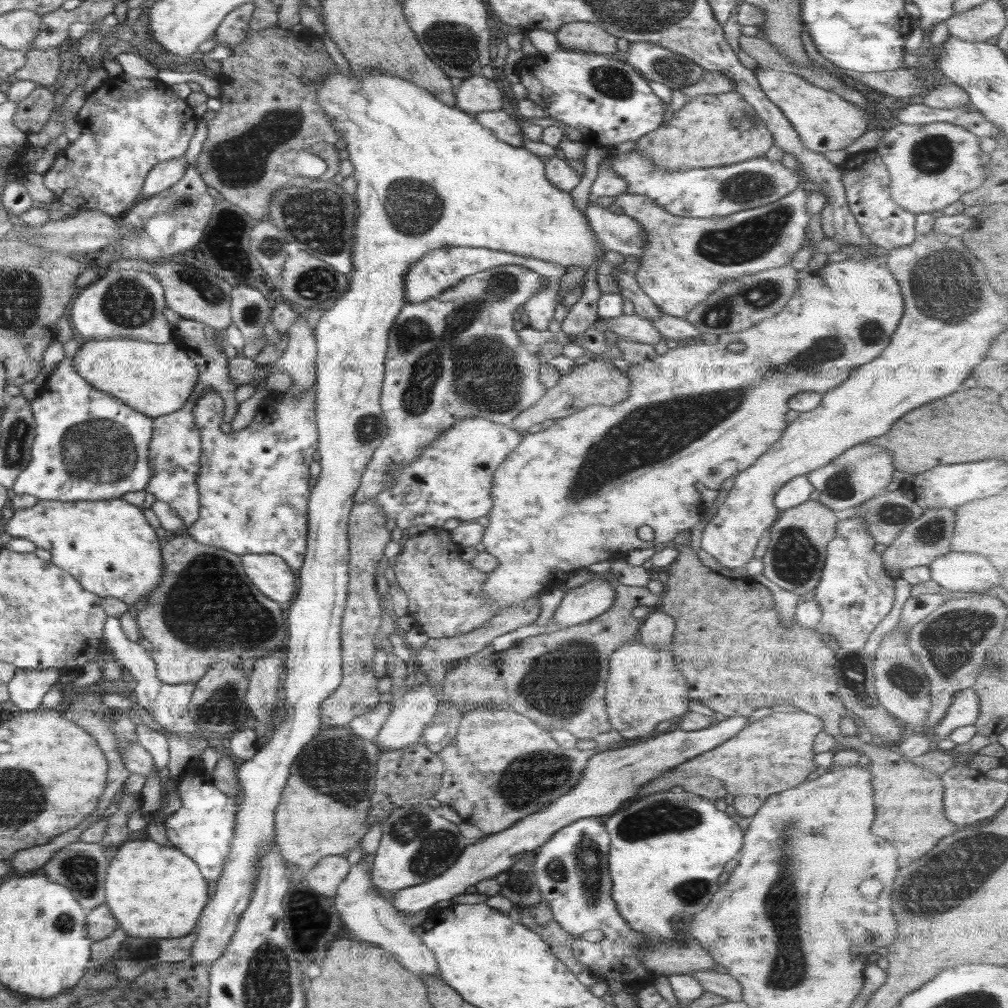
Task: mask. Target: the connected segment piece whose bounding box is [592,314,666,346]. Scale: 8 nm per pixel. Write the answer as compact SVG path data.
M623 314L614 318L598 316L592 326L595 326L603 335L607 329L620 335L620 338L628 338L634 342L642 342L652 346L666 340L648 319L638 315Z

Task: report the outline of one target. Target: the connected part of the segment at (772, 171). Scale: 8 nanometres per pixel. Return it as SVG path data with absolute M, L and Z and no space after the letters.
M613 152L608 165L626 182L626 194L644 196L671 214L692 218L723 217L766 206L790 195L803 181L796 171L766 156L751 157L736 164L668 172L654 168L654 162L648 162L640 152Z

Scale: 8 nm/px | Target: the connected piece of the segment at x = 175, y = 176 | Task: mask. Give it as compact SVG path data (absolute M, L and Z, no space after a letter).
M185 155L159 162L146 176L140 197L153 196L156 192L161 192L176 184L184 176L186 168L188 168L188 161Z

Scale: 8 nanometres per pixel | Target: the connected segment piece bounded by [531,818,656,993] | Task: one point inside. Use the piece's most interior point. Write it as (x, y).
(572, 868)

